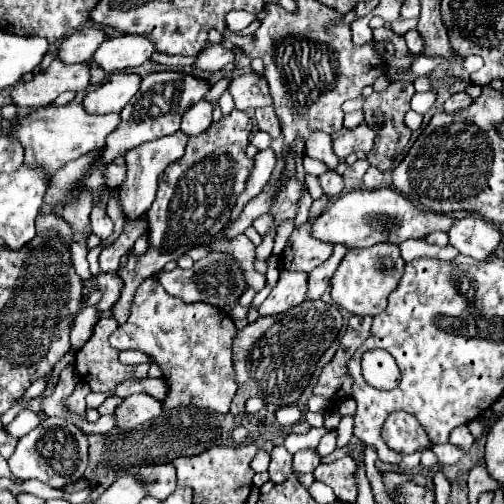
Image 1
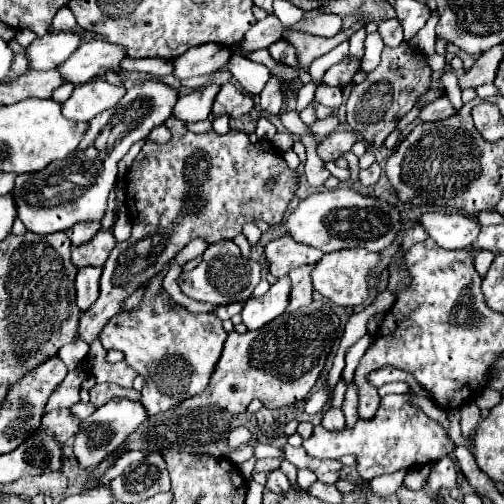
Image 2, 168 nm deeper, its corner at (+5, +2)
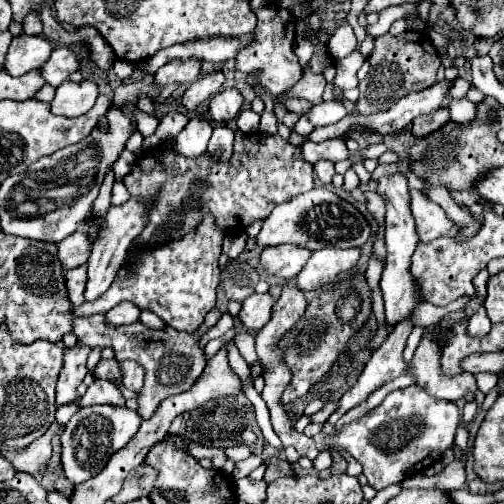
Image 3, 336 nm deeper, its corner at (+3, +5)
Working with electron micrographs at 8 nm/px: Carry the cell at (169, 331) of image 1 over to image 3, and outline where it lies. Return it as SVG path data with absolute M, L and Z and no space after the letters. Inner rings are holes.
M213 308L211 312L207 312L203 324L199 326L197 332L187 334L187 332L175 332L173 328L165 328L165 330L151 330L145 328L141 322L129 324L129 326L107 326L105 324L105 316L103 314L95 314L95 316L83 316L83 318L75 318L73 320L73 334L79 338L81 346L109 346L115 350L115 358L117 360L135 360L139 364L143 364L145 368L145 384L141 388L141 392L137 394L137 414L141 416L141 420L147 420L157 406L169 398L171 394L181 394L185 390L189 390L193 386L193 382L199 378L199 374L205 368L205 352L199 346L199 338L217 324L217 320L221 318L221 312L217 308Z

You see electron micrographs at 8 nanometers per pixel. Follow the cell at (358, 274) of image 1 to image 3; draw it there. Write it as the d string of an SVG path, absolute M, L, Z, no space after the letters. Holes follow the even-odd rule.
M323 248L313 252L303 270L295 276L297 288L301 292L311 292L333 282L341 272L355 268L359 254L359 248Z

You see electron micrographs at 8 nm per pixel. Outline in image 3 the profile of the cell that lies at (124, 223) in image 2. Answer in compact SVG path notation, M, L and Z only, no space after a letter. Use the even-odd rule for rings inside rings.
M115 180L115 184L113 184L113 196L111 196L111 202L113 202L113 204L121 204L121 202L125 202L129 196L131 196L131 194L127 192L125 184L123 184L121 180Z

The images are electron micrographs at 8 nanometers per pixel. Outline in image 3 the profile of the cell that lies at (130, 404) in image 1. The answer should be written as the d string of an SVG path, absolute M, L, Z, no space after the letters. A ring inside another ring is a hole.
M97 404L89 408L79 408L61 432L61 466L65 478L73 484L83 484L89 478L97 476L105 468L109 458L133 438L139 424L139 414L135 410L129 410L127 406Z

